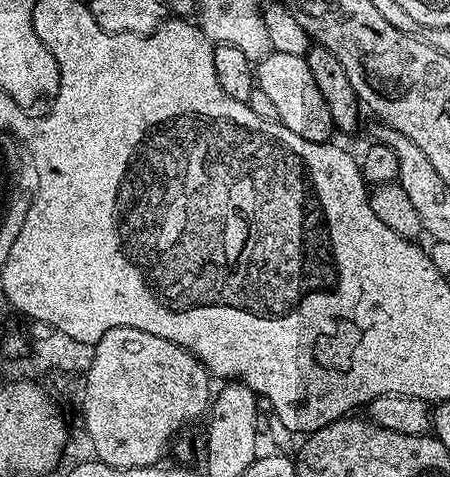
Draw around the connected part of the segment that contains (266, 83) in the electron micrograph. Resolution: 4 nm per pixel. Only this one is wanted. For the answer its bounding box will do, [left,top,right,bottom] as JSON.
[256,52,334,142]

